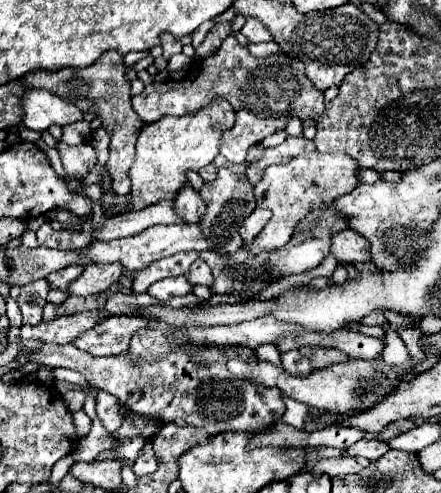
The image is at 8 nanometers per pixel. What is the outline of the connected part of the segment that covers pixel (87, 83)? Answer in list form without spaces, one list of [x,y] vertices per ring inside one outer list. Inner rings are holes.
[[[116,50],[104,52],[92,66],[78,70],[78,68],[62,68],[56,72],[44,72],[36,70],[32,74],[24,76],[24,84],[28,88],[46,88],[58,96],[64,96],[72,100],[82,112],[94,112],[102,118],[102,126],[110,134],[110,158],[106,162],[106,168],[112,178],[112,188],[118,196],[130,194],[130,178],[128,170],[134,164],[134,142],[138,138],[138,130],[142,126],[140,118],[132,110],[130,104],[130,80],[126,78],[126,66],[122,62],[122,56]]]

